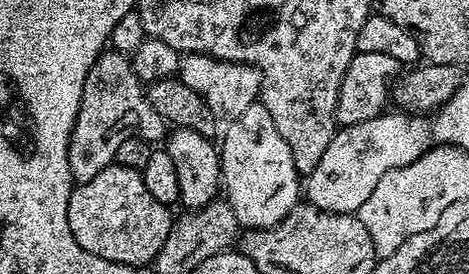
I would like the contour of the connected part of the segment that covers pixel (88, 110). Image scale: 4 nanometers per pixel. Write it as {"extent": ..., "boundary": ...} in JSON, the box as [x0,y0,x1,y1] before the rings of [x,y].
{"extent":[68,51,166,185],"boundary":[[[105,51],[100,54],[94,67],[90,67],[90,75],[86,75],[78,119],[74,123],[74,131],[70,135],[68,154],[70,155],[73,182],[76,185],[90,183],[90,179],[94,179],[94,175],[98,175],[98,171],[102,171],[107,165],[115,162],[122,143],[135,137],[149,143],[163,142],[166,137],[166,122],[162,115],[158,115],[158,111],[154,111],[146,92],[145,82],[140,81],[138,75],[134,75],[134,67],[129,54]]]}

